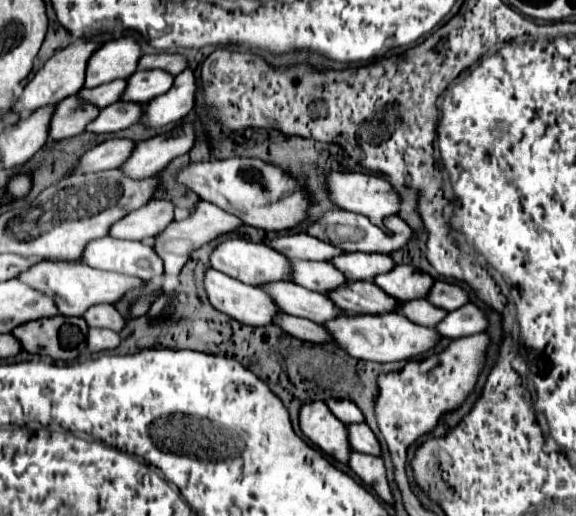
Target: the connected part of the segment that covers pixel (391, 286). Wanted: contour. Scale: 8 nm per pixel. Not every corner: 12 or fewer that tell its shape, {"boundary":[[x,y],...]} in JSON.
{"boundary":[[396,265],[374,283],[398,301],[424,299],[434,279]]}

